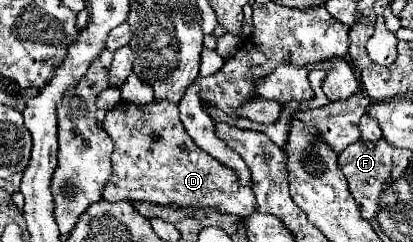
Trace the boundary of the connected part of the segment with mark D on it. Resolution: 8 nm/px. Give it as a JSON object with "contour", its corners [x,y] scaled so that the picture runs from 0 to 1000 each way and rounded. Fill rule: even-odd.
{"contour":[[[366,417],[356,434],[308,434],[288,426],[274,450],[259,459],[249,533],[274,574],[274,723],[269,748],[249,773],[249,822],[254,831],[366,831],[385,847],[438,847],[438,855],[521,855],[540,880],[564,880],[579,897],[598,897],[617,872],[617,806],[613,781],[579,773],[574,715],[554,690],[521,665],[511,640],[492,632],[467,574],[453,558],[429,434],[414,434],[409,417]]]}

